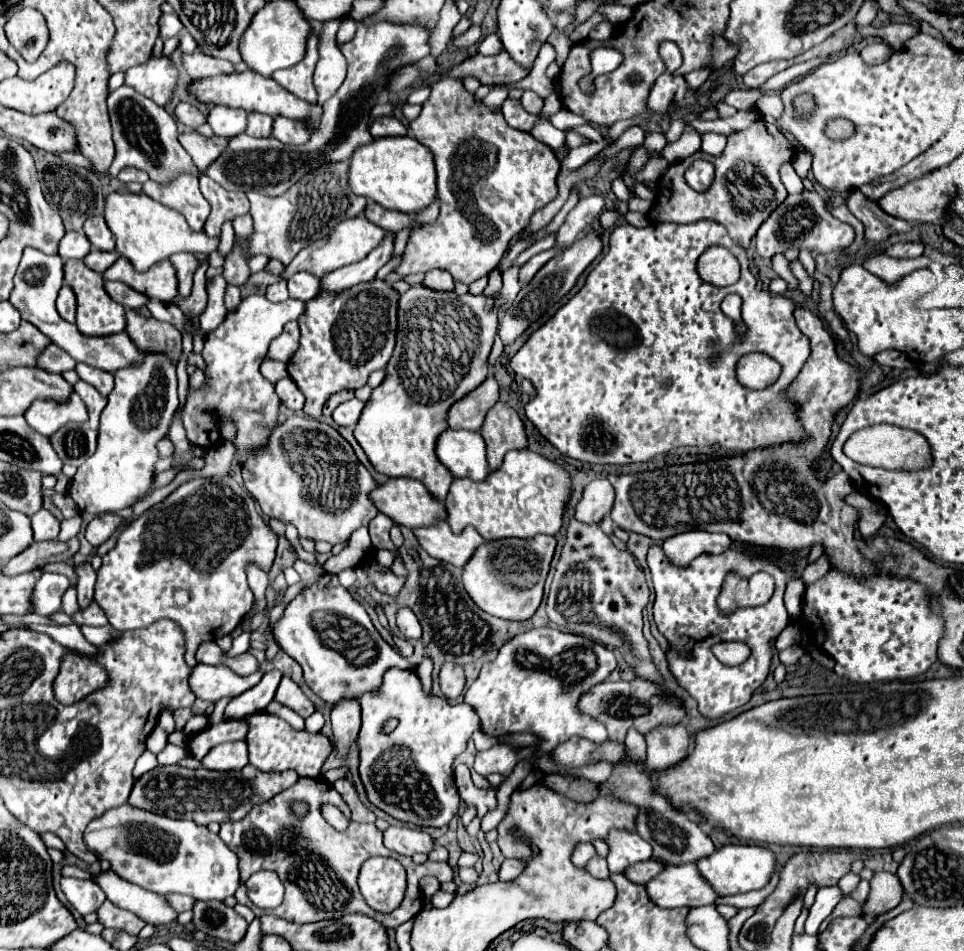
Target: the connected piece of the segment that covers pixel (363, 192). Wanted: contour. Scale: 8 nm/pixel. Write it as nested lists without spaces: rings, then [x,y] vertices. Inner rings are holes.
[[[410,134],[376,138],[354,150],[348,168],[348,186],[354,194],[374,200],[386,210],[416,214],[436,198],[436,170],[432,154]]]

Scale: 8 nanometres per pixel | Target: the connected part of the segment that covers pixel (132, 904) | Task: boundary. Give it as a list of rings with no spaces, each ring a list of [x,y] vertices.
[[[112,870],[100,876],[94,876],[94,880],[100,884],[100,888],[104,890],[106,898],[112,904],[138,914],[148,924],[154,924],[154,926],[168,924],[168,922],[174,922],[178,916],[160,894],[148,892],[136,884],[130,884],[120,876],[116,876]]]

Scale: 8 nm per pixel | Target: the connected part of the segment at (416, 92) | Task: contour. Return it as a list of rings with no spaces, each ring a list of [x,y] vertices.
[[[422,86],[420,88],[414,89],[412,93],[407,98],[408,104],[422,104],[430,96],[430,86]]]

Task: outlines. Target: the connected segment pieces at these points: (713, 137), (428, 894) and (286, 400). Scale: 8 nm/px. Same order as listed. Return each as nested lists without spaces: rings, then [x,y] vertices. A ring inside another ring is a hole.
[[[706,132],[706,134],[704,134],[702,150],[704,150],[706,154],[720,156],[720,154],[724,152],[724,146],[726,146],[726,136],[720,136],[720,134],[714,134],[714,132]]]
[[[426,876],[420,881],[420,888],[423,896],[430,899],[440,889],[440,882],[436,882],[432,876]]]
[[[284,376],[282,380],[278,380],[276,392],[278,392],[278,396],[280,396],[280,400],[282,400],[284,406],[288,406],[288,408],[292,408],[292,410],[296,410],[296,412],[302,410],[302,406],[304,406],[302,394],[300,394],[298,386],[292,382],[290,376]]]

